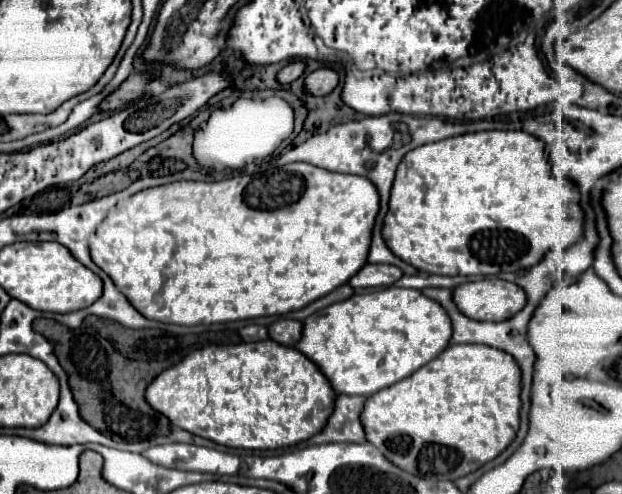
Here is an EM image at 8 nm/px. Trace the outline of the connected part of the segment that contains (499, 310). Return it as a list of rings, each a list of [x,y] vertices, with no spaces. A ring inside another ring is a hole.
[[[479,280],[461,284],[453,290],[457,308],[473,320],[509,320],[527,304],[527,294],[521,286],[505,280]]]

